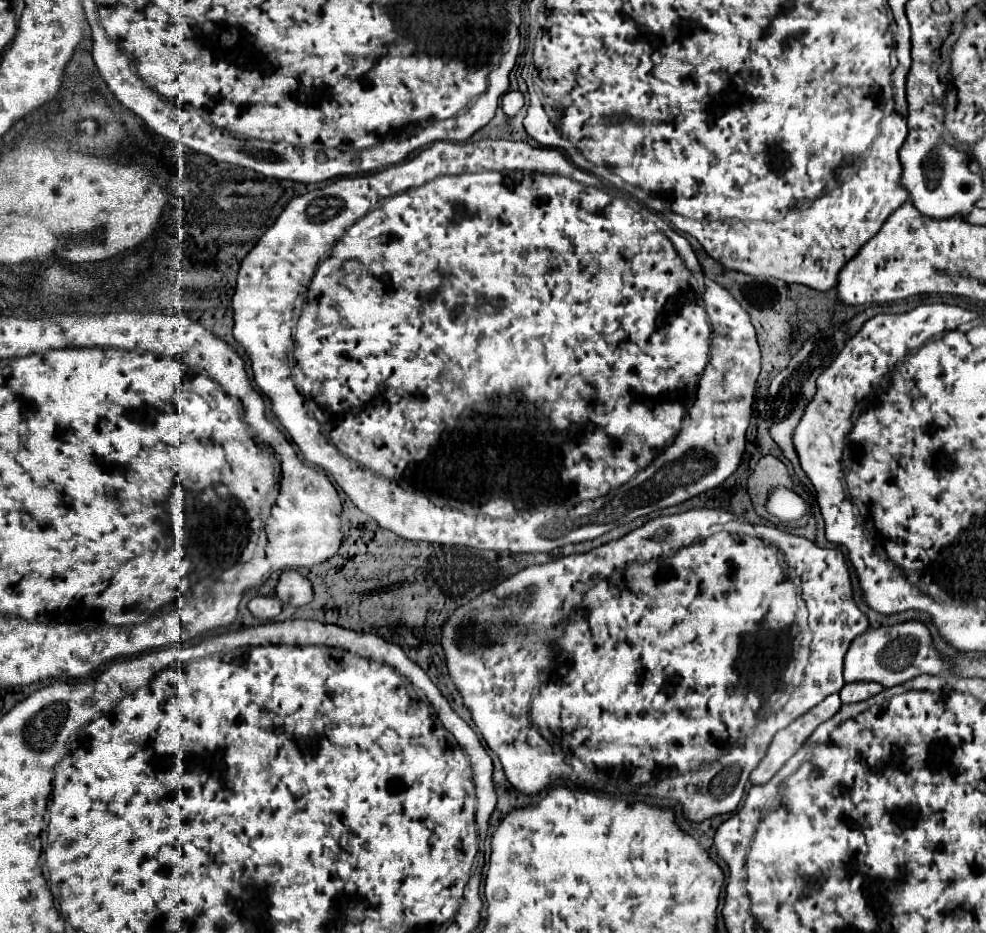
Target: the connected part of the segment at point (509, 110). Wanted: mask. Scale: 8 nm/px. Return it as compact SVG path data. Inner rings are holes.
M509 91L501 99L501 107L503 107L505 115L509 115L509 117L515 117L521 111L523 103L525 101L523 101L523 93L521 91Z

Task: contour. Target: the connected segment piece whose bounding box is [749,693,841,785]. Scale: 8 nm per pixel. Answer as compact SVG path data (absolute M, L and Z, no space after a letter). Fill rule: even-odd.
M833 693L833 695L825 697L821 701L821 705L815 705L809 713L805 713L805 717L799 717L793 725L789 725L789 729L783 729L781 733L777 733L771 741L769 753L759 763L759 767L751 773L749 781L753 785L767 783L787 763L787 759L797 753L797 749L809 739L809 735L823 721L831 719L839 711L839 707L841 707L839 693Z

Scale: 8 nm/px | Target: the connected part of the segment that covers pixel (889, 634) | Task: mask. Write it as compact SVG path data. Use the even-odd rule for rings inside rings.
M905 621L893 627L867 629L861 637L853 641L849 653L845 655L845 681L877 681L883 687L903 685L919 675L943 675L955 669L955 663L943 657L943 653L933 645L931 633L923 621Z

